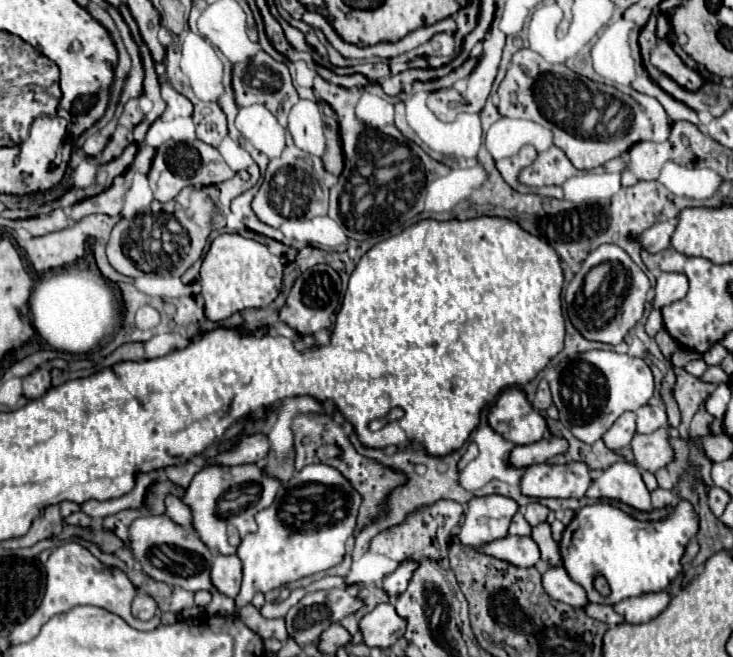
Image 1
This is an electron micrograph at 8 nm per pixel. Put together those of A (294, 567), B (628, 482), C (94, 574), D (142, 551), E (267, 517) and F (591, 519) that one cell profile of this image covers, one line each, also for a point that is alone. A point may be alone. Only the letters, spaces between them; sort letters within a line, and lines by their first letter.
A E
B
C
D
F

